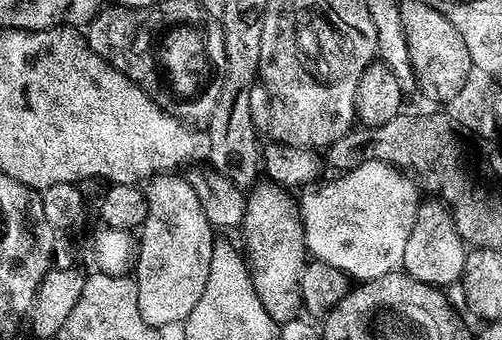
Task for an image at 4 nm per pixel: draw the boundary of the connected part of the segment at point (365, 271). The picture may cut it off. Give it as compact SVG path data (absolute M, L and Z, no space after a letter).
M375 160L359 161L357 166L337 175L335 182L327 186L310 188L300 198L300 211L303 222L303 234L306 237L306 249L317 261L332 264L340 268L346 277L359 283L379 278L397 271L404 256L404 243L412 233L412 224L416 221L416 212L420 201L420 190L409 173L397 166Z

